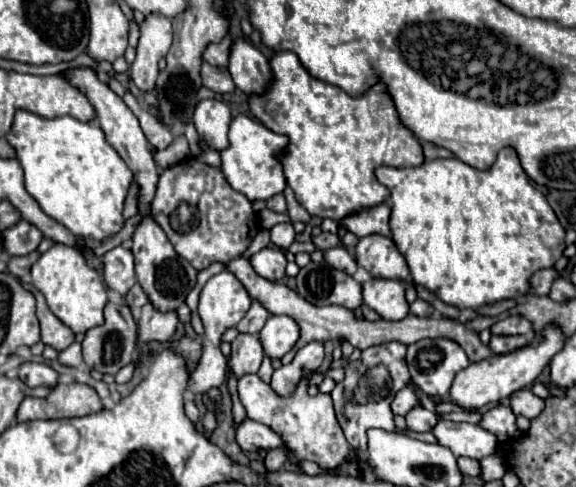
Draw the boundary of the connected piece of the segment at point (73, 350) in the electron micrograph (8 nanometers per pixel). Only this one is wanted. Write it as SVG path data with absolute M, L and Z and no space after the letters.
M71 343L65 351L59 353L59 361L63 365L69 365L69 367L79 367L83 363L83 357L81 357L81 343Z

